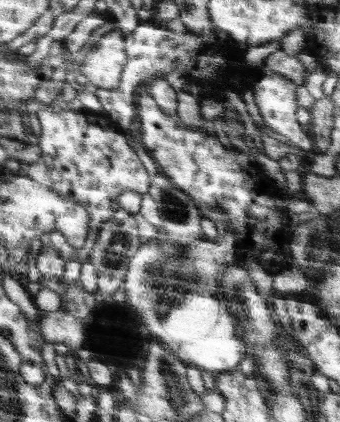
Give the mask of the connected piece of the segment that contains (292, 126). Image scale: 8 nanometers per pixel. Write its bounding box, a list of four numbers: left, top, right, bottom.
[254,72,313,151]

